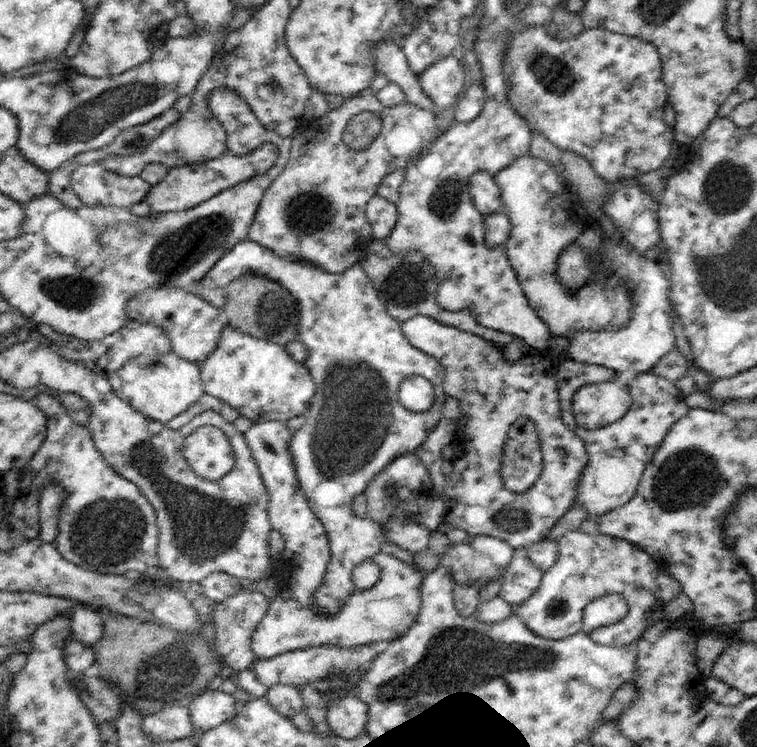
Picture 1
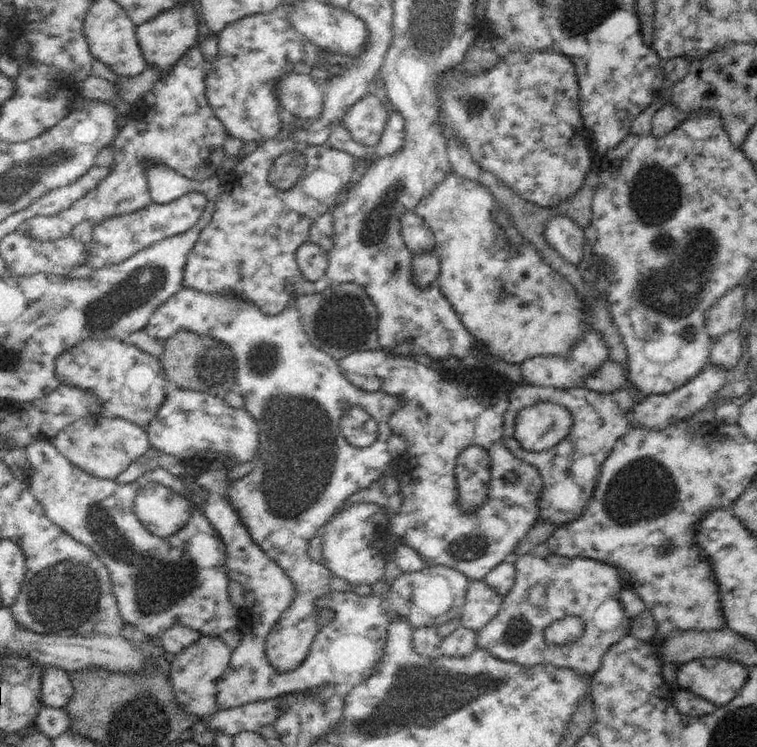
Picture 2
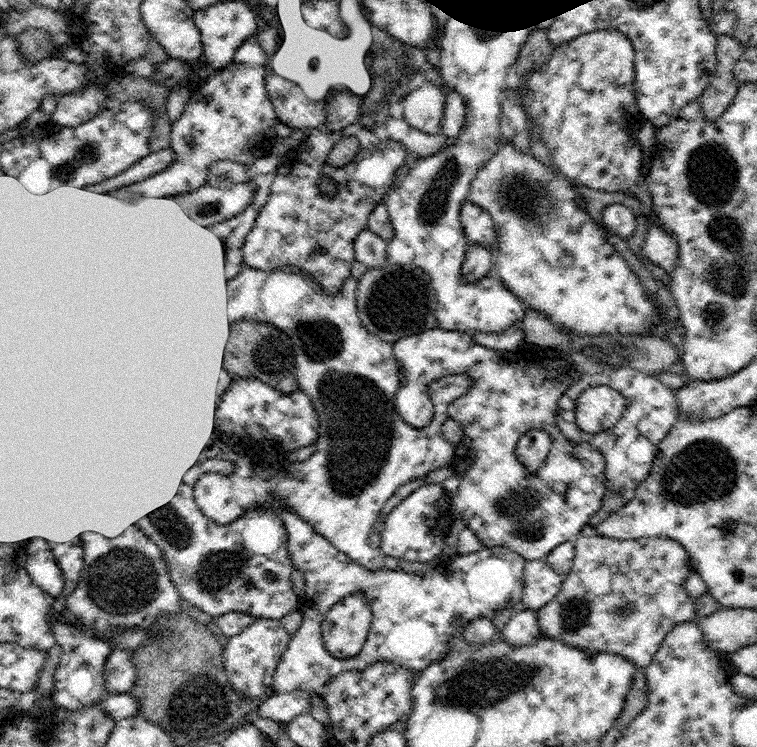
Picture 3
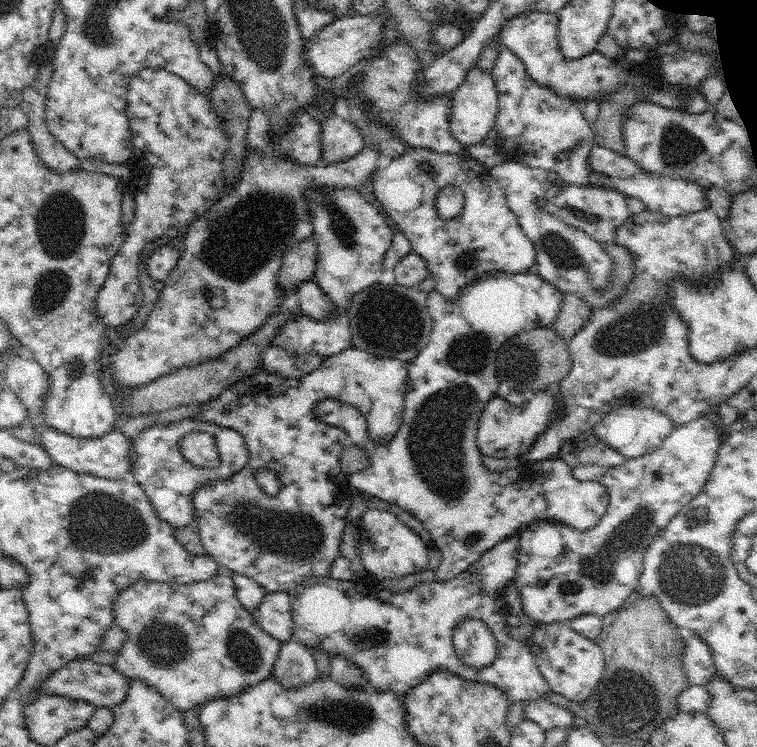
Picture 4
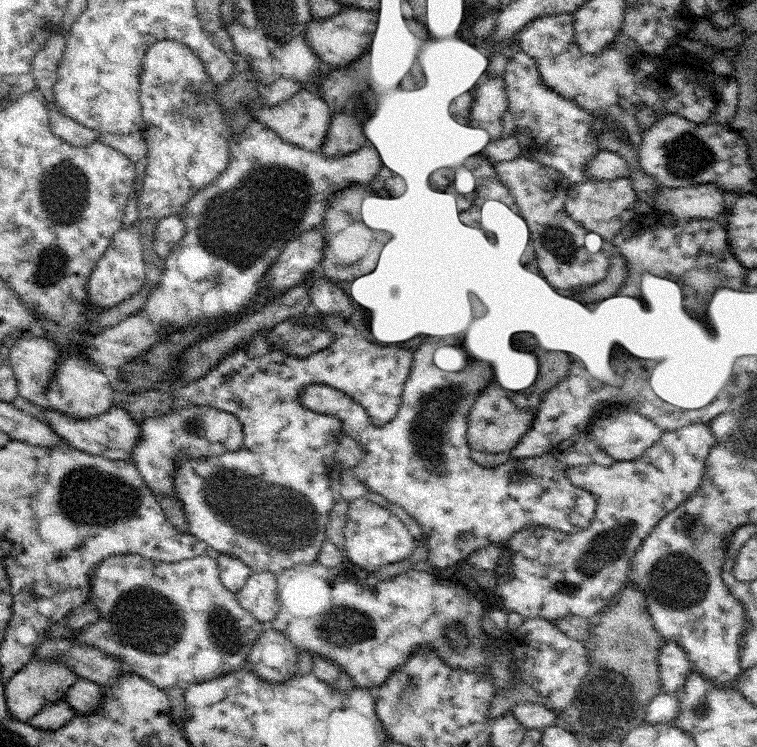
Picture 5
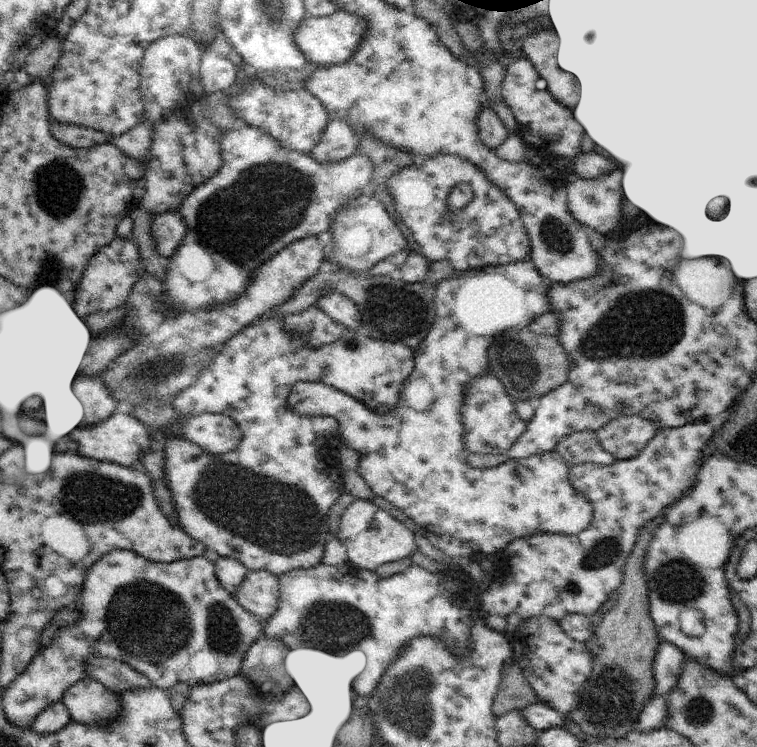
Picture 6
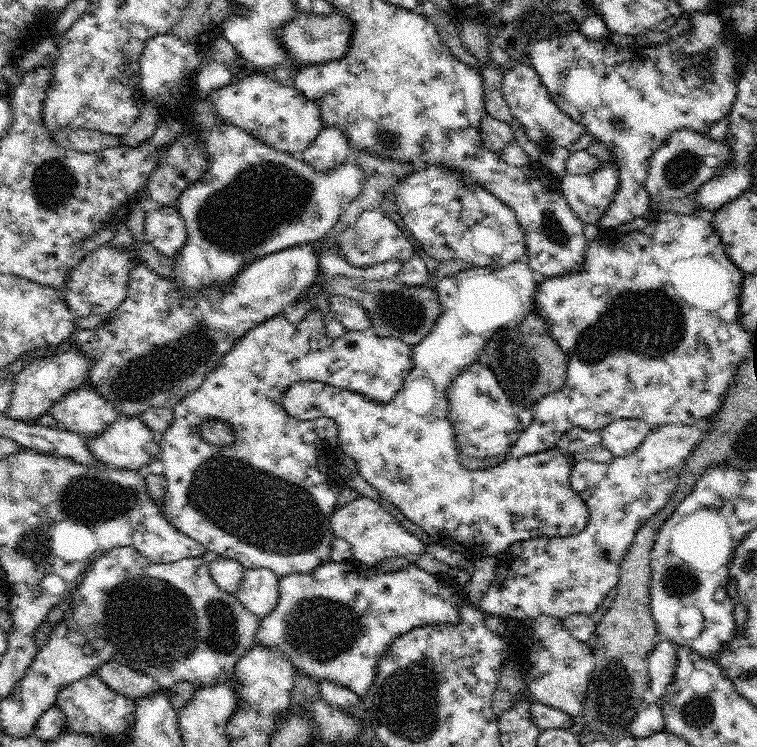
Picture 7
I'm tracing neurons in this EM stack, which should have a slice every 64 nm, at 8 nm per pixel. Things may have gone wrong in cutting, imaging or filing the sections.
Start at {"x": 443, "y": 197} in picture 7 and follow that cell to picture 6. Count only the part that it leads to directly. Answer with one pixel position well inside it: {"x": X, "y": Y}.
{"x": 490, "y": 233}

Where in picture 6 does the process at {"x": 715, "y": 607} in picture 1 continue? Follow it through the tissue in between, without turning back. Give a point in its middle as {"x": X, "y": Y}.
{"x": 57, "y": 514}

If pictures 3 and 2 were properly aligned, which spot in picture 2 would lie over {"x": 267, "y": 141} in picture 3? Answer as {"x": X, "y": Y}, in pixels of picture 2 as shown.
{"x": 210, "y": 157}

